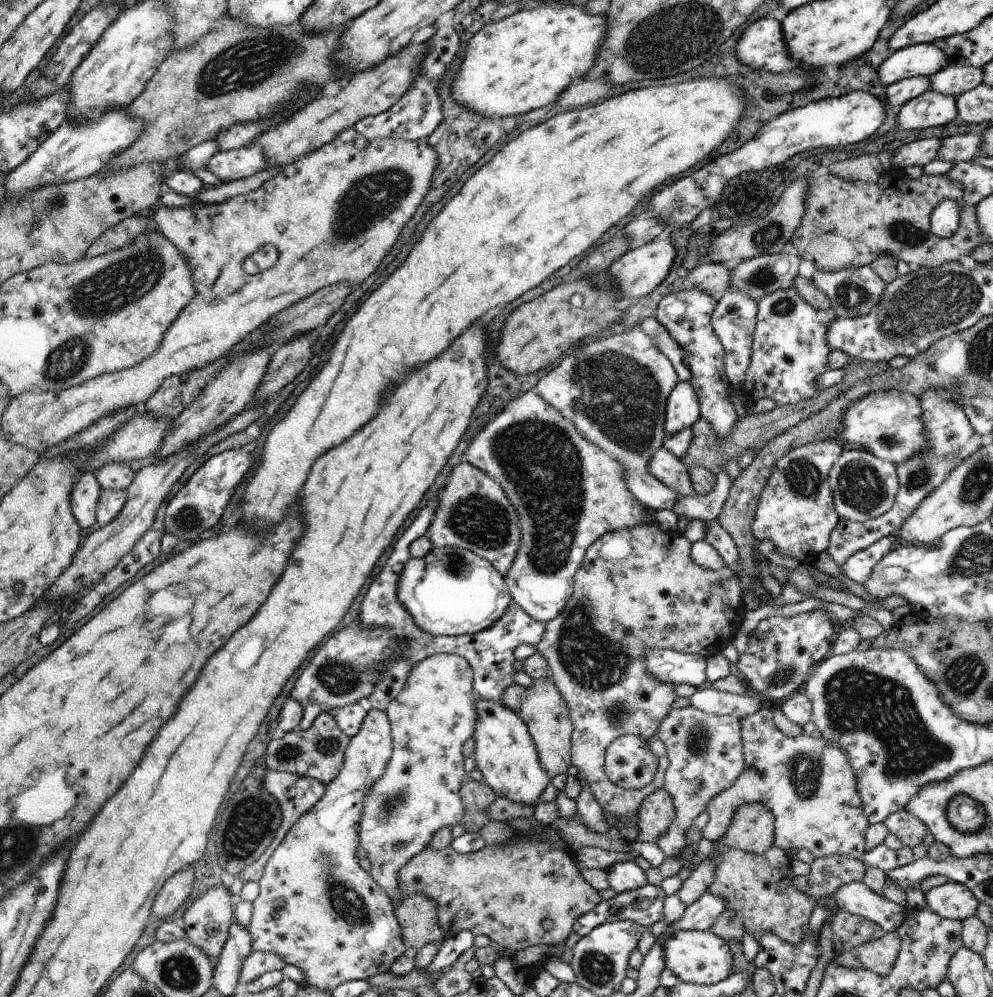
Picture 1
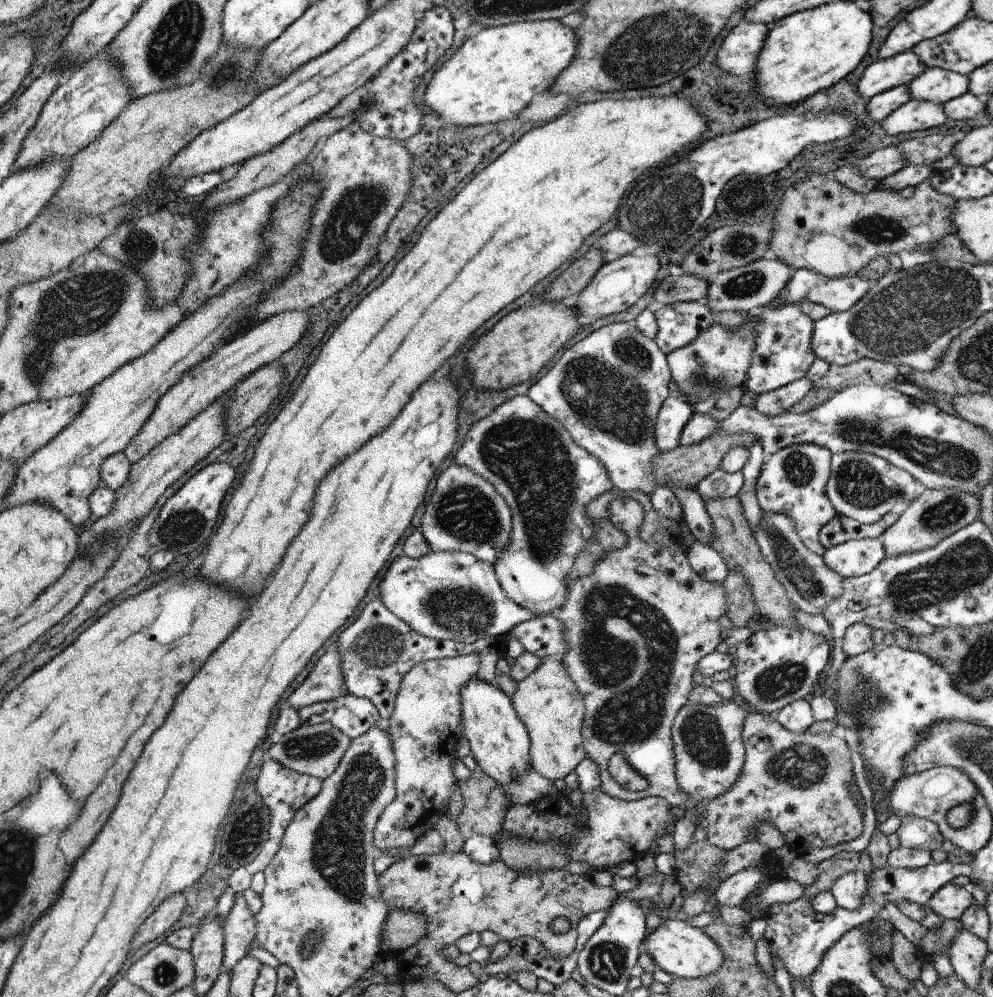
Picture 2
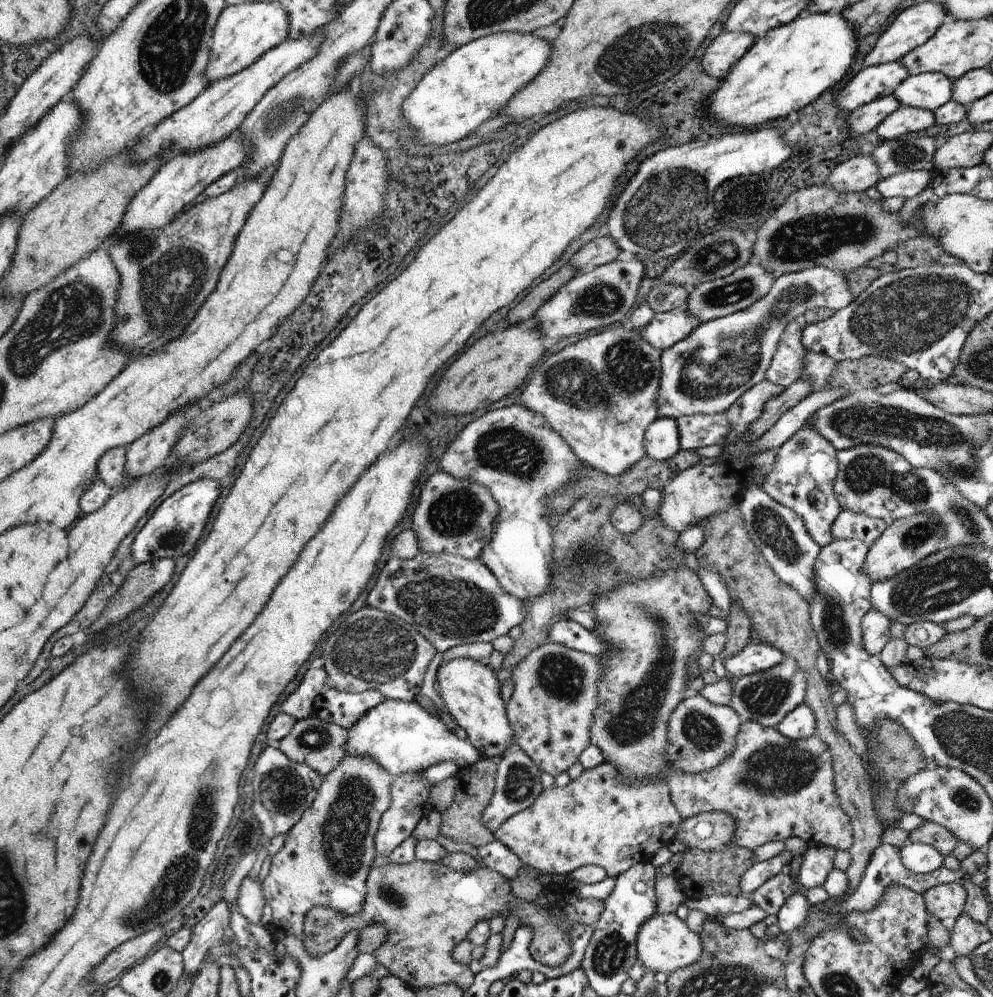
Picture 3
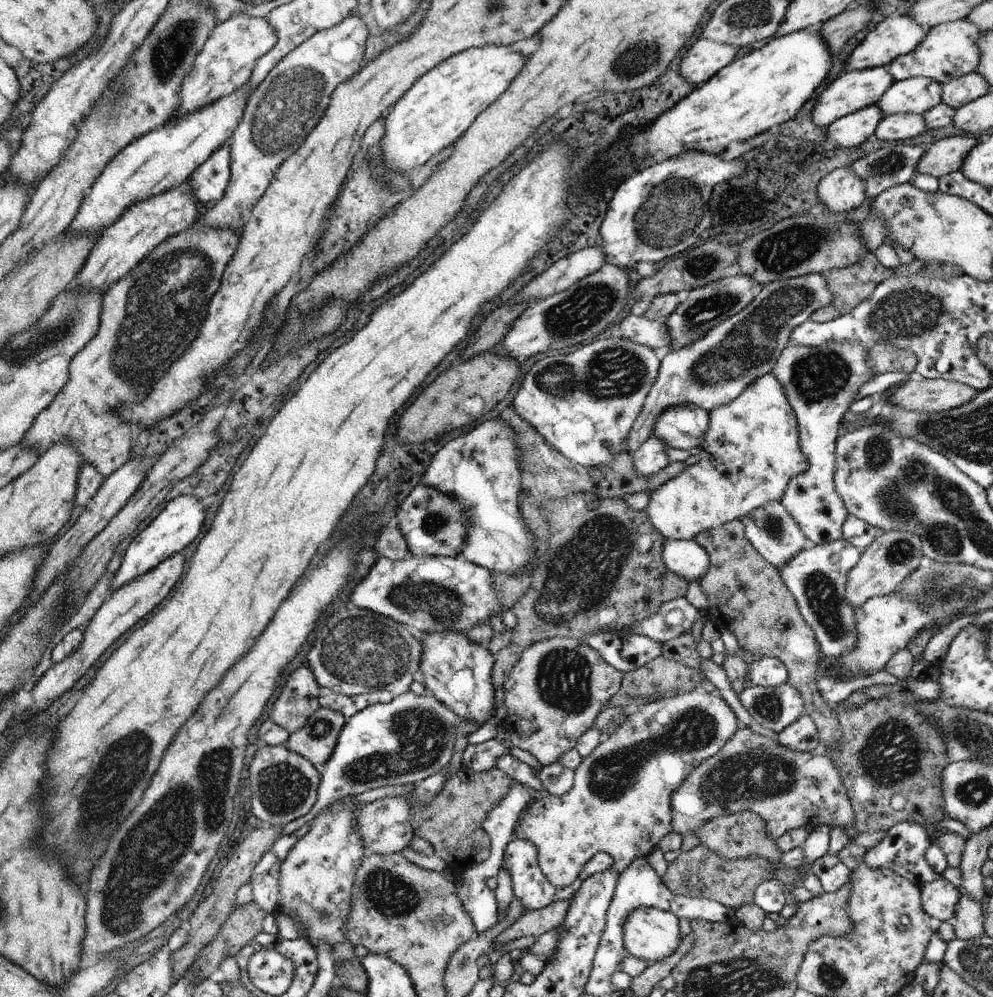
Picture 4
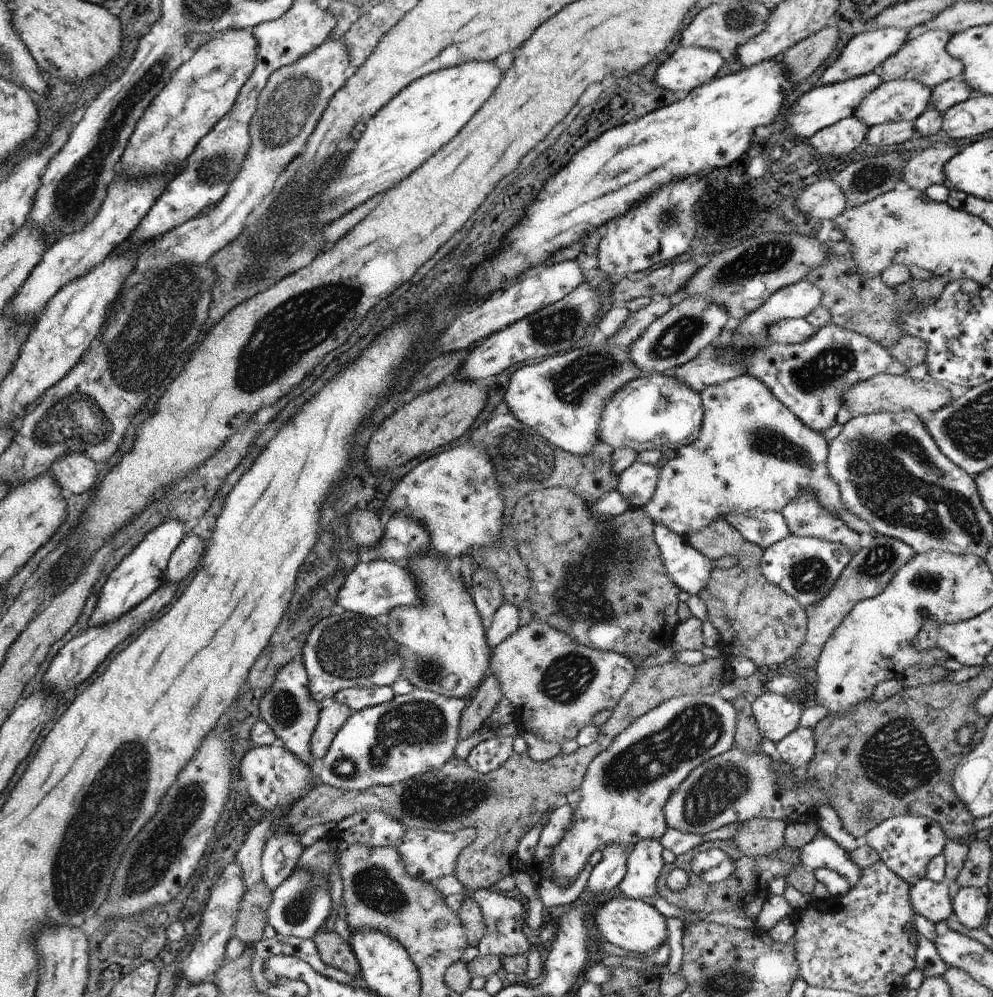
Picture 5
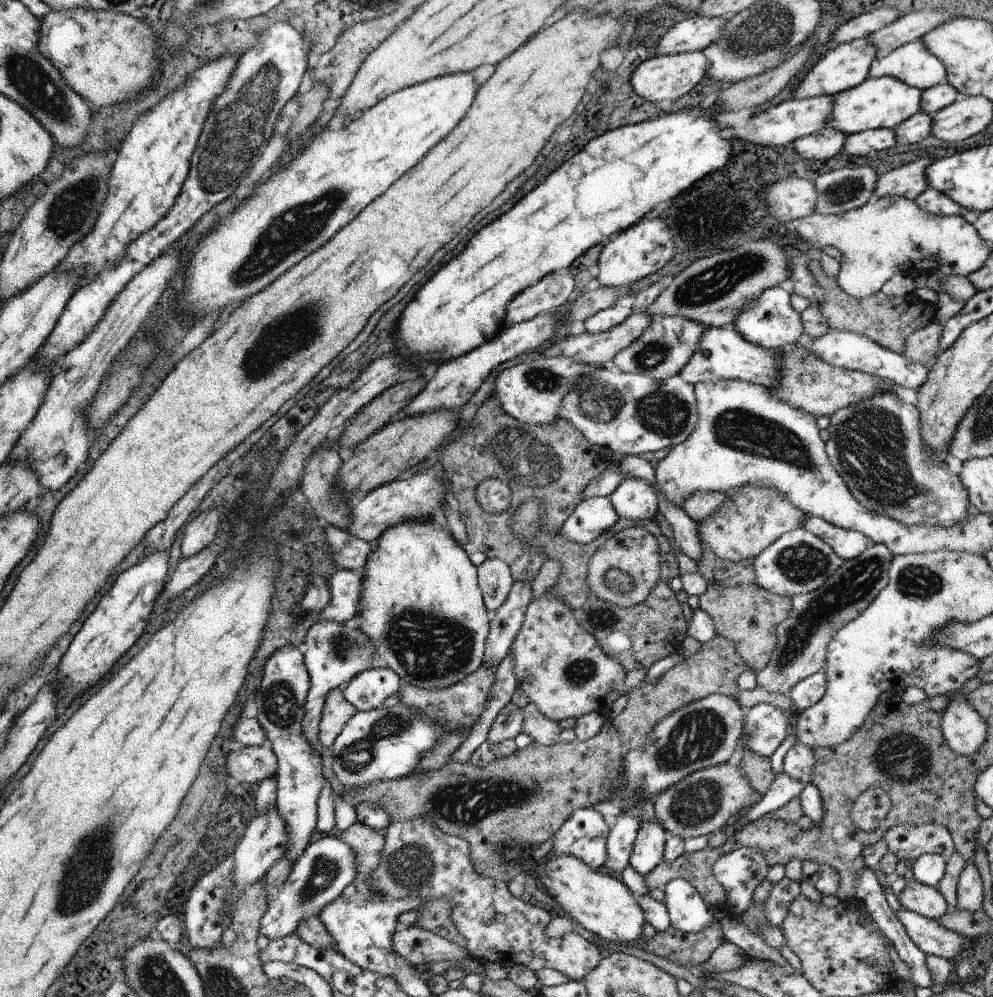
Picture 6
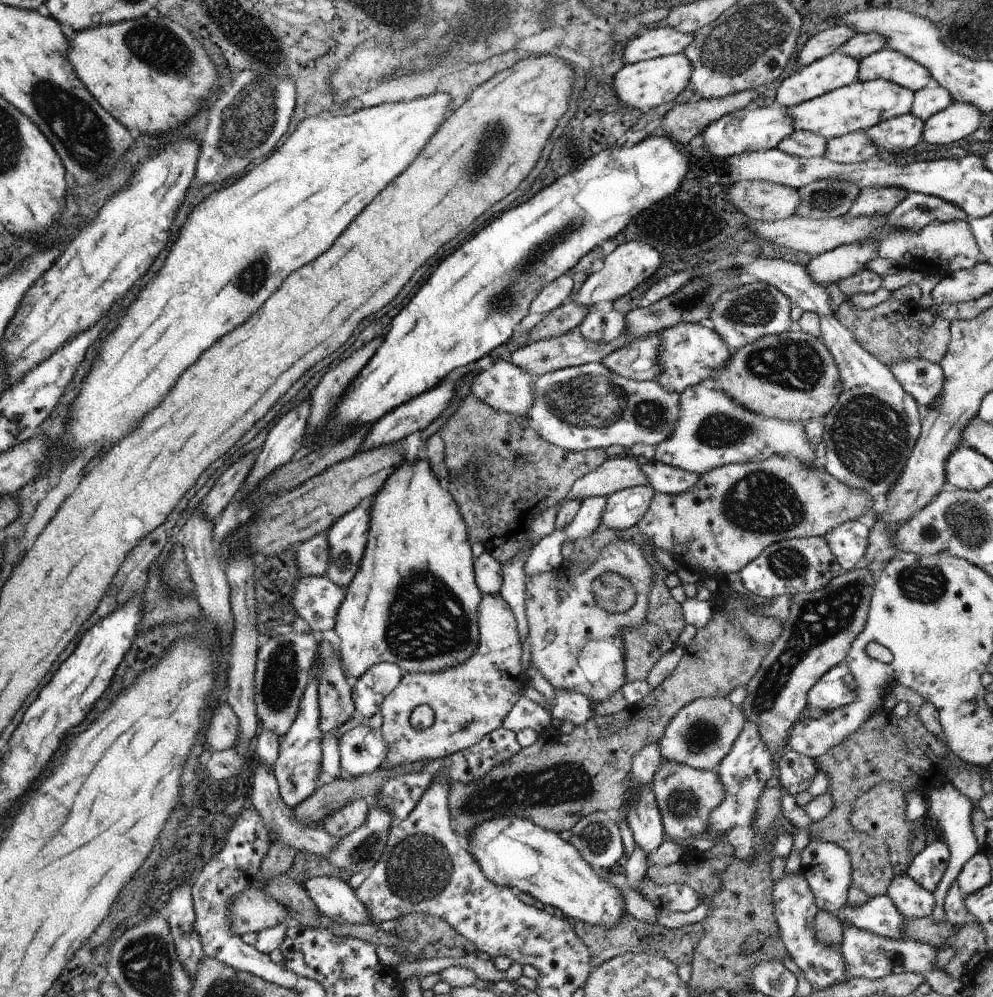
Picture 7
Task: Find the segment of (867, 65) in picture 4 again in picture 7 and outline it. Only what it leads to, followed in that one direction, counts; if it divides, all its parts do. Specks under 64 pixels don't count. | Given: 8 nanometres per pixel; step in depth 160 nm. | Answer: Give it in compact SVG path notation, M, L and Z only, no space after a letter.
M840 50L834 51L833 54L812 62L809 66L800 68L795 74L786 78L778 88L777 101L781 106L792 108L792 106L802 105L804 102L811 101L818 96L833 92L838 88L852 85L858 81L860 72L860 60L842 54Z

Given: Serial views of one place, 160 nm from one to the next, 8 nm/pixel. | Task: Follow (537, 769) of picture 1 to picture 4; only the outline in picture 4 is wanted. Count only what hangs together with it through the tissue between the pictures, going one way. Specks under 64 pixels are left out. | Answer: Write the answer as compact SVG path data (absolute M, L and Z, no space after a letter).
M448 630L447 633L432 633L432 634L424 634L426 638L422 640L422 660L420 660L420 668L419 668L419 679L422 681L427 691L434 696L434 698L438 699L439 702L445 704L448 710L452 710L455 712L455 715L458 715L460 720L468 720L474 723L484 724L484 722L488 722L490 718L494 717L492 714L492 708L494 708L494 684L490 684L490 680L492 680L492 666L495 666L494 658L492 658L492 652L490 650L486 650L482 644L476 644L476 642L470 642L468 638L466 638L465 632L450 632Z

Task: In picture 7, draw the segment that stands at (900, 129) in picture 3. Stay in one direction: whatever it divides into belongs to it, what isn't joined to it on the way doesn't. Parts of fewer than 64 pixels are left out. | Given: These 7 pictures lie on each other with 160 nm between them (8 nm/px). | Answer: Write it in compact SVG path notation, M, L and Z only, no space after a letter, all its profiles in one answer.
M857 131L828 139L824 157L834 163L855 164L869 161L878 152L876 142L872 142L864 131Z

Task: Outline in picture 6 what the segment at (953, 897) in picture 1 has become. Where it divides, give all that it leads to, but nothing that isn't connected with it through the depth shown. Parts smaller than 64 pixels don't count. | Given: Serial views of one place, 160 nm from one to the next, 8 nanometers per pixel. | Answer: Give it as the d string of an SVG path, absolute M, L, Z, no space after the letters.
M915 879L907 882L898 901L904 909L930 919L938 920L950 910L948 902L936 887L927 886Z

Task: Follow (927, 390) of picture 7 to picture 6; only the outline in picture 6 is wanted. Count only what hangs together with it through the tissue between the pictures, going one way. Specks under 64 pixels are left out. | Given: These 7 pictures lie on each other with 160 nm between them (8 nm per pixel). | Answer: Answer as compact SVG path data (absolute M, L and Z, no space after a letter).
M830 329L824 336L814 339L807 338L803 340L803 343L804 350L808 350L808 354L816 354L816 358L823 359L826 364L852 371L870 372L878 375L879 378L887 379L894 385L906 388L906 390L917 392L920 386L926 382L929 372L928 367L913 362L902 353L890 351L873 342L868 336L848 330Z

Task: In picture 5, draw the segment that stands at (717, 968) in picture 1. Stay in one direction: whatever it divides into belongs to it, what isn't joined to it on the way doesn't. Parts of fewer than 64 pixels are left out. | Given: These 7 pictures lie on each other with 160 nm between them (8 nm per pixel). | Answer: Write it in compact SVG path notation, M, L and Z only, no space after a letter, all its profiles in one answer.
M618 895L600 906L600 914L596 914L596 929L600 937L628 952L649 954L664 944L666 940L666 918L660 916L645 900L632 900Z

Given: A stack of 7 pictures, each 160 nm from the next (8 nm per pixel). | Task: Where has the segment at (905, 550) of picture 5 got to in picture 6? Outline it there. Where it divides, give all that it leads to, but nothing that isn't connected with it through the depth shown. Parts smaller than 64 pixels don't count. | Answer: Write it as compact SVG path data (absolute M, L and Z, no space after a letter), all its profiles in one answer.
M875 543L853 560L844 561L818 590L792 598L791 616L778 627L779 644L766 668L757 672L757 686L789 696L790 690L804 678L824 671L828 642L842 626L862 614L888 586L889 568L894 557L888 546Z

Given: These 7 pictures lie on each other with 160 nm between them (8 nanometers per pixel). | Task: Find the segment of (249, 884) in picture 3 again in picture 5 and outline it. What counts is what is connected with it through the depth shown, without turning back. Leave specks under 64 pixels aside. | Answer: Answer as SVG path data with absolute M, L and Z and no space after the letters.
M278 828L278 832L269 838L260 858L262 881L270 892L283 885L295 872L299 859L303 857L304 846L300 835Z

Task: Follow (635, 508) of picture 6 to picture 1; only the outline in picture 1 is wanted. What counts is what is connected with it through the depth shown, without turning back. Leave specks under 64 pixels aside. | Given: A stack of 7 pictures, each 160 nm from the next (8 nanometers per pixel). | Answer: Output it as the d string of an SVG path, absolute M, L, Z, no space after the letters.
M689 381L678 382L667 402L664 424L666 436L691 428L700 417L698 391Z

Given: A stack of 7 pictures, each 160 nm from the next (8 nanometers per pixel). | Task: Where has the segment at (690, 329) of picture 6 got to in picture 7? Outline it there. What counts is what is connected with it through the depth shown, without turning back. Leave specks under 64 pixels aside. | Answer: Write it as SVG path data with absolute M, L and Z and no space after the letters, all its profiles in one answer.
M659 334L628 342L606 355L602 364L621 377L635 381L657 380Z

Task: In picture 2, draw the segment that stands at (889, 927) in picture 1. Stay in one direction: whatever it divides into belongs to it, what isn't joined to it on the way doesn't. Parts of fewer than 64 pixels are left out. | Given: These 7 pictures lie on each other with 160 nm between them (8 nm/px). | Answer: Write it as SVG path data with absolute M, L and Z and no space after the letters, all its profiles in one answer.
M861 869L846 873L834 881L830 891L838 907L854 910L861 905L863 896L866 894L867 877Z

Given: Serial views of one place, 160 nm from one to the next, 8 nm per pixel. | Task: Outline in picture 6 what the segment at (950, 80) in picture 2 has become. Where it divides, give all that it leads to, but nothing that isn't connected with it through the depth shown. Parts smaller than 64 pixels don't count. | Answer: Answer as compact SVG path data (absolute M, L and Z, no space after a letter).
M891 76L866 79L858 86L833 96L836 103L826 121L827 129L838 129L845 135L872 129L894 129L919 111L922 91Z

